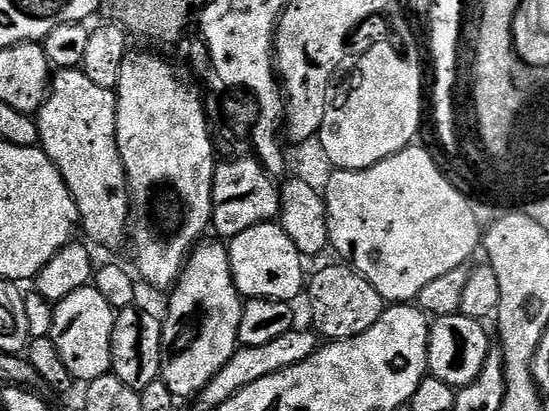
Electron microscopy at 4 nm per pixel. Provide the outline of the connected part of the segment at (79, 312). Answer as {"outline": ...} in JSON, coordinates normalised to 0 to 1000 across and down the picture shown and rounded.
{"outline":[[[169,691],[129,710],[129,720],[97,745],[97,786],[89,820],[95,822],[115,886],[122,891],[122,905],[142,932],[171,929],[204,903],[202,827],[208,771],[206,745],[188,730],[188,720]]]}

